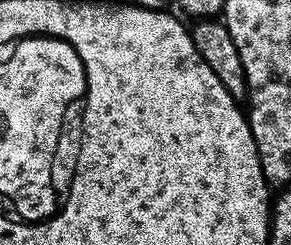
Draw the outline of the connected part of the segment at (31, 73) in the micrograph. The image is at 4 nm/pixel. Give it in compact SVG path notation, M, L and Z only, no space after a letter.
M21 37L18 51L24 60L24 221L38 224L55 216L68 200L76 173L73 132L77 114L86 106L88 79L82 59L60 37Z

